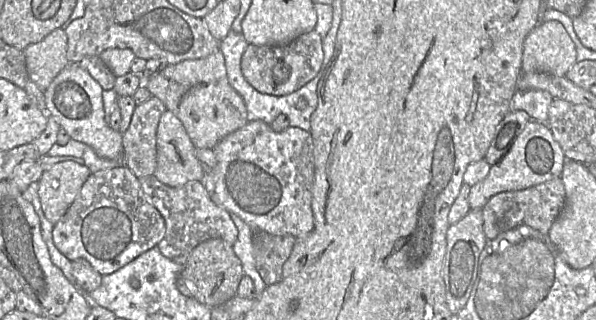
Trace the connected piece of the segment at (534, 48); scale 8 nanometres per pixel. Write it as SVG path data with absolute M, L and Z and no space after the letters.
M555 20L541 21L525 38L522 72L565 76L576 56L575 44L564 26Z

